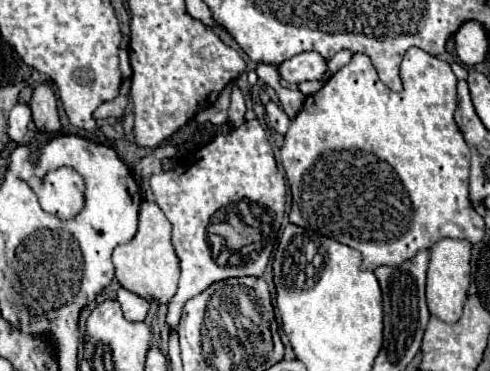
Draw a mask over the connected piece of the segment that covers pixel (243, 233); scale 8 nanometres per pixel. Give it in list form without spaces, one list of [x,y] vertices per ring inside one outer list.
[[[252,119],[226,135],[216,135],[208,145],[198,149],[188,163],[160,175],[152,175],[150,187],[154,193],[154,201],[158,203],[166,219],[172,223],[172,245],[180,259],[180,271],[182,271],[178,291],[168,303],[166,313],[166,325],[172,335],[176,333],[182,307],[186,305],[186,301],[202,293],[212,283],[246,275],[262,277],[272,247],[276,243],[278,229],[284,219],[286,181],[282,173],[276,169],[276,159],[268,143],[266,129],[258,119]]]

